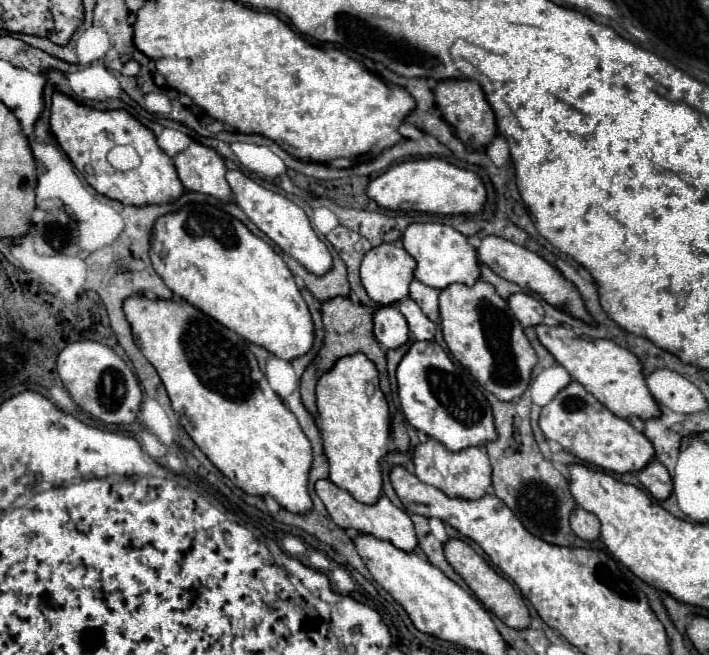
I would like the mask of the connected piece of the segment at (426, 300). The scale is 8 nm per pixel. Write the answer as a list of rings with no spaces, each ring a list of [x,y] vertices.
[[[412,281],[410,283],[410,299],[414,299],[418,303],[418,307],[430,317],[430,321],[438,321],[438,289],[434,287],[428,287],[420,281]]]

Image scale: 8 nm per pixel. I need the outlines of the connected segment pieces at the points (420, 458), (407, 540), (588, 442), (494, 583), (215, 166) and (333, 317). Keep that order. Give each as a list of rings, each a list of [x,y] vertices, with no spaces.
[[[428,437],[426,441],[418,443],[414,447],[414,455],[412,455],[412,463],[414,463],[414,473],[420,481],[438,487],[440,491],[444,491],[450,497],[464,497],[464,499],[478,499],[484,493],[488,493],[490,489],[490,475],[492,475],[492,467],[486,455],[484,447],[468,447],[462,449],[458,453],[444,449],[436,439]]]
[[[318,479],[314,489],[316,489],[316,493],[322,499],[326,511],[330,513],[330,517],[334,519],[334,523],[338,527],[342,527],[342,529],[352,527],[360,533],[372,533],[378,539],[386,539],[386,541],[394,543],[398,549],[404,549],[404,551],[416,549],[418,541],[416,541],[416,533],[414,533],[414,527],[412,527],[412,521],[410,521],[408,513],[398,509],[386,495],[380,495],[374,505],[364,505],[364,503],[356,501],[346,489],[338,489],[330,479]]]
[[[572,381],[564,387],[540,413],[540,429],[546,439],[558,441],[566,451],[574,453],[582,463],[596,465],[604,471],[626,473],[640,471],[654,457],[654,447],[644,433],[634,429],[626,419],[606,409],[580,383]]]
[[[448,539],[444,543],[444,553],[446,553],[446,559],[452,565],[452,569],[466,581],[466,585],[474,591],[474,595],[480,599],[480,603],[488,611],[492,611],[502,623],[506,623],[512,629],[526,629],[530,625],[528,607],[522,601],[522,597],[516,593],[516,589],[502,575],[498,575],[468,543],[464,543],[462,539]]]
[[[192,141],[174,157],[180,181],[188,191],[212,195],[220,201],[232,201],[232,191],[226,181],[224,159],[208,145]]]
[[[334,297],[334,299],[328,299],[328,301],[322,303],[320,313],[322,313],[322,323],[324,323],[324,343],[322,343],[320,351],[316,353],[314,361],[310,363],[310,367],[306,367],[302,379],[300,379],[300,393],[302,393],[304,407],[312,415],[316,415],[314,387],[316,387],[318,377],[322,373],[326,373],[334,365],[336,359],[344,357],[344,355],[358,353],[358,351],[364,353],[376,365],[376,369],[380,373],[382,391],[384,393],[390,393],[390,383],[388,383],[388,373],[386,373],[386,355],[384,355],[384,349],[378,345],[378,341],[372,335],[372,315],[374,315],[374,309],[372,307],[366,307],[366,305],[356,305],[350,299],[346,299],[346,297]]]

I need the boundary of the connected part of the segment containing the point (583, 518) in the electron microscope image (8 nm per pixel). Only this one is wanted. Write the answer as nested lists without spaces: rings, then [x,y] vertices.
[[[576,507],[572,511],[570,527],[584,541],[594,541],[600,537],[600,521],[590,511],[584,511],[582,507]]]

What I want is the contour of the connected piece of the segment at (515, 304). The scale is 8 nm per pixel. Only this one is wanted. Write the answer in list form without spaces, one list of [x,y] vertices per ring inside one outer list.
[[[514,293],[508,297],[508,307],[516,319],[526,325],[538,325],[544,321],[544,309],[536,297],[530,293]]]

